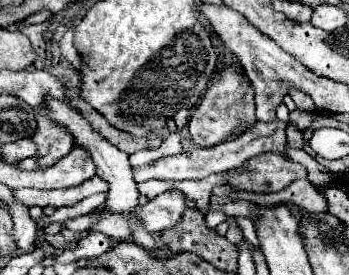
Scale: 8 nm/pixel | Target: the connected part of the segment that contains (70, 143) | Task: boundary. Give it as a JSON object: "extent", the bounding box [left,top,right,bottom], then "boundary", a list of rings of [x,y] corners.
{"extent":[32,113,74,169],"boundary":[[[42,113],[36,115],[36,121],[38,121],[38,127],[32,141],[38,147],[38,153],[36,153],[38,169],[48,169],[70,153],[70,149],[74,147],[74,139],[66,129],[62,129],[62,125],[48,121]]]}

